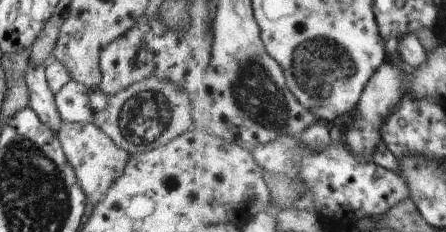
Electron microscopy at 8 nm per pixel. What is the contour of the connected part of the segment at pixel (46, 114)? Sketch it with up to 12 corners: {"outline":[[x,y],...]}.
{"outline":[[28,65],[29,105],[57,135],[64,125],[45,66]]}

